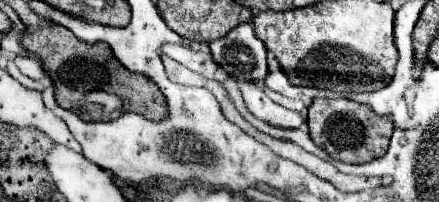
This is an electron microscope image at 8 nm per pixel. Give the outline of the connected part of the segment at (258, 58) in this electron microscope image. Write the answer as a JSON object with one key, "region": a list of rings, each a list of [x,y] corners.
{"region":[[[249,22],[239,24],[225,38],[209,42],[209,48],[213,60],[237,80],[257,82],[267,74],[267,50]]]}

